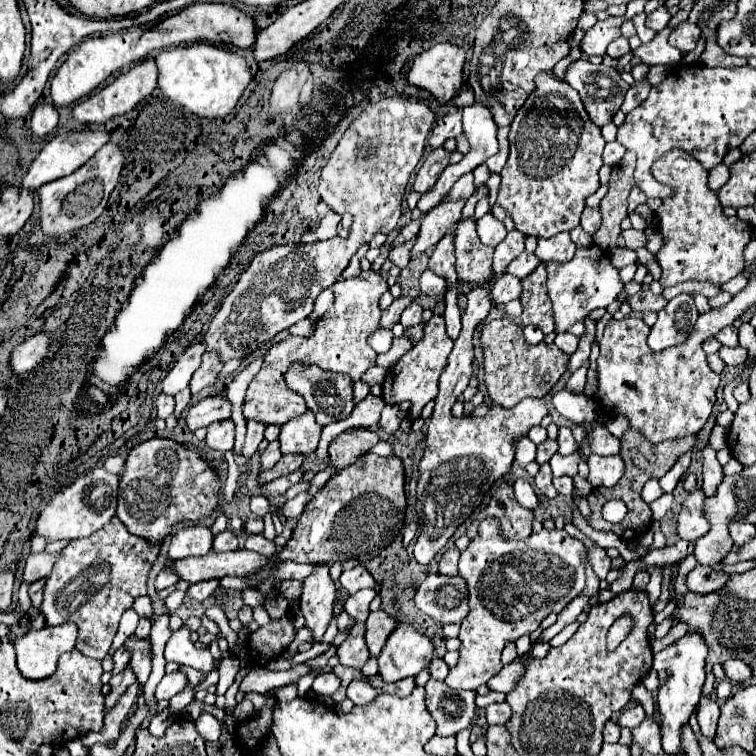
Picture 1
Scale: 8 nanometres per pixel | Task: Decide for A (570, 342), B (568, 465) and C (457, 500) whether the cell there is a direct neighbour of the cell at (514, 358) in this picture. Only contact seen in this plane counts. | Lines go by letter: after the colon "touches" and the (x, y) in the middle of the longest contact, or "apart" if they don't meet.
A: touches (561, 350)
B: apart
C: touches (516, 403)

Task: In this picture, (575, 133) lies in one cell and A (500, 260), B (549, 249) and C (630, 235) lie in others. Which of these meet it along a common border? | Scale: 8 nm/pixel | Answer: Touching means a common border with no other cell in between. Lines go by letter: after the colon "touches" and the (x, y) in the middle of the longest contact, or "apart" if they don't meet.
A: touches (520, 231)
B: touches (553, 234)
C: apart

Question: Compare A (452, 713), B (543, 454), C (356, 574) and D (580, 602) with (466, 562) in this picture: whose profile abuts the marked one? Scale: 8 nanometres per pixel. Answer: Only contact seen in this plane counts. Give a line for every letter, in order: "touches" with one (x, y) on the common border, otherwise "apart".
A: touches (457, 688)
B: apart
C: apart
D: touches (568, 603)

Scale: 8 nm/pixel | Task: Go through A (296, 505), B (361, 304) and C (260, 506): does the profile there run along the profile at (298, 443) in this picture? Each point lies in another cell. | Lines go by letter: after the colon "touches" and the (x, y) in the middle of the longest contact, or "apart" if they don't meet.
A: apart
B: touches (294, 417)
C: apart

